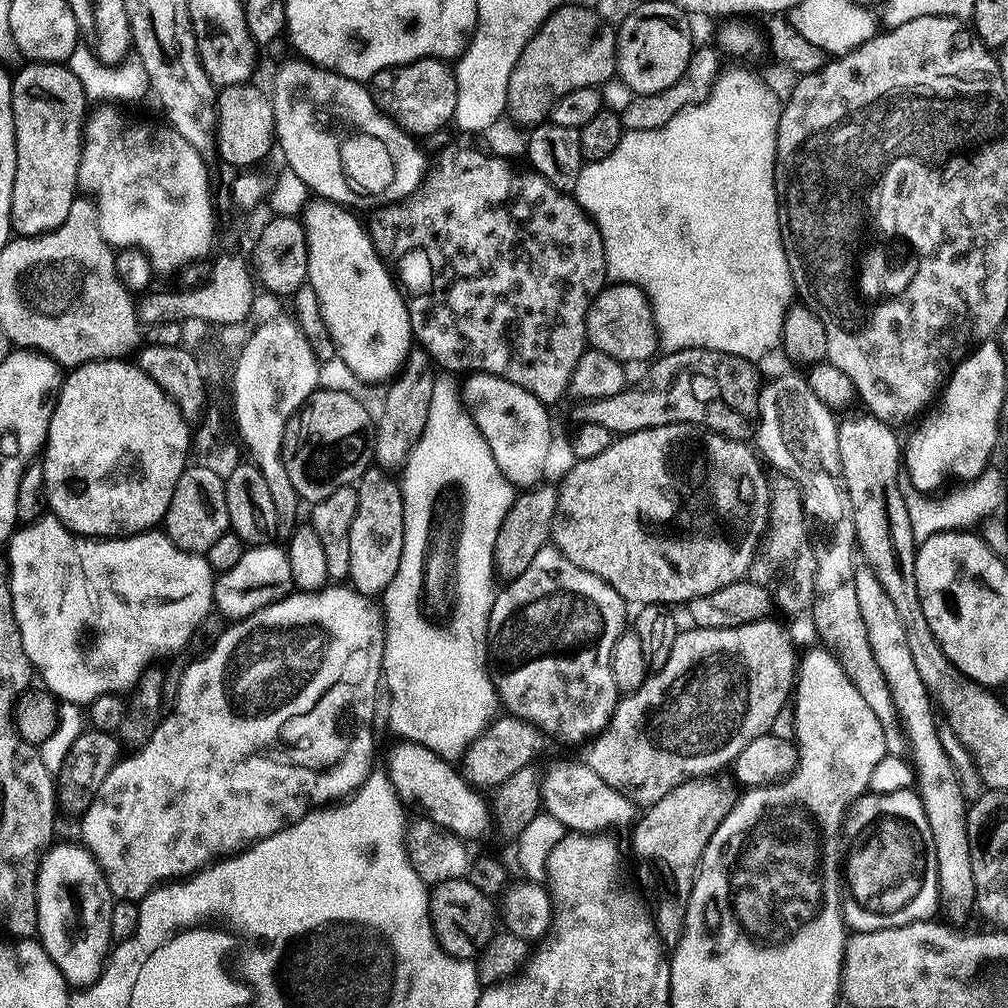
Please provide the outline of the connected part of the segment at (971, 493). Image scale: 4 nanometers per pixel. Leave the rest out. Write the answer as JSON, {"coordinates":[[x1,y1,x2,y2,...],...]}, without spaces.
{"coordinates":[[990,466,970,481,957,485,954,490,948,491,942,498,930,498,919,487,908,482,901,485,907,514,910,515,911,532,916,540,922,541,936,533,957,530,966,530,977,525,985,517,997,513,1006,494,1004,478,1001,472]]}

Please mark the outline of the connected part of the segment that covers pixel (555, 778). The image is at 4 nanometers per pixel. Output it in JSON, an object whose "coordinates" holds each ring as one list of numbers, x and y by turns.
{"coordinates":[[556,760,539,777,542,808,569,833,596,834,612,824,629,824,633,821,634,805,618,790,614,790,598,774,591,763,580,760]]}

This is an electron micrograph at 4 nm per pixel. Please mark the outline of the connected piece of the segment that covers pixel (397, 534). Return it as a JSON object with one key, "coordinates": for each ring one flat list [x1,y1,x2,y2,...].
{"coordinates":[[379,466,367,468,355,485,358,494,358,510,354,510,354,522,350,522,350,570,351,587,369,598,379,597,394,582,398,566,402,562,404,541,404,493,401,485,391,480,389,473]]}

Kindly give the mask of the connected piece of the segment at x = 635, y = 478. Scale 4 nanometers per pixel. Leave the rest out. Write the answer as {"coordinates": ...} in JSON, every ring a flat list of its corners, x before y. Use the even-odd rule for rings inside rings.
{"coordinates":[[667,424,657,428,647,428,621,435,613,439,612,445,602,454,594,454,594,458,576,460,573,468,564,476,564,481,558,484,556,494,556,513,552,519,551,543,574,566,582,566,582,570,590,570,590,574,598,574,598,578,605,580,610,587,618,590,618,594,629,605,643,606,645,604,663,604,665,606,687,605,688,601,714,594,722,586,730,586,734,582,745,579,749,575,752,560,756,556,756,549,760,547,760,539,768,528,768,503,772,497,769,477,764,477,765,465,761,457,745,441,731,440,717,432,705,431,704,440,695,436,691,424],[677,464,684,468,687,464,696,464,692,468,692,477,689,480,676,480,672,467]]}

